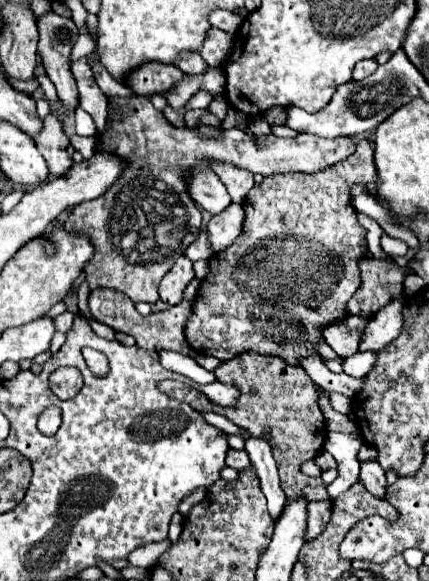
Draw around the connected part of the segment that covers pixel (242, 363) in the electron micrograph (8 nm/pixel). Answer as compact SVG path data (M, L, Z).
M242 352L240 356L222 362L214 370L214 374L218 381L236 384L238 388L242 388L242 396L236 408L216 408L208 404L208 400L204 400L204 396L200 396L198 390L176 380L166 380L164 384L160 384L160 390L180 402L188 402L198 412L216 412L226 416L238 428L246 430L252 438L264 436L272 446L282 490L288 500L330 500L330 494L322 478L308 478L300 470L300 466L306 460L314 458L322 450L326 440L324 416L320 416L320 408L316 408L316 386L312 384L312 380L308 380L308 374L302 372L300 366L286 364L278 356L264 356L258 352Z

